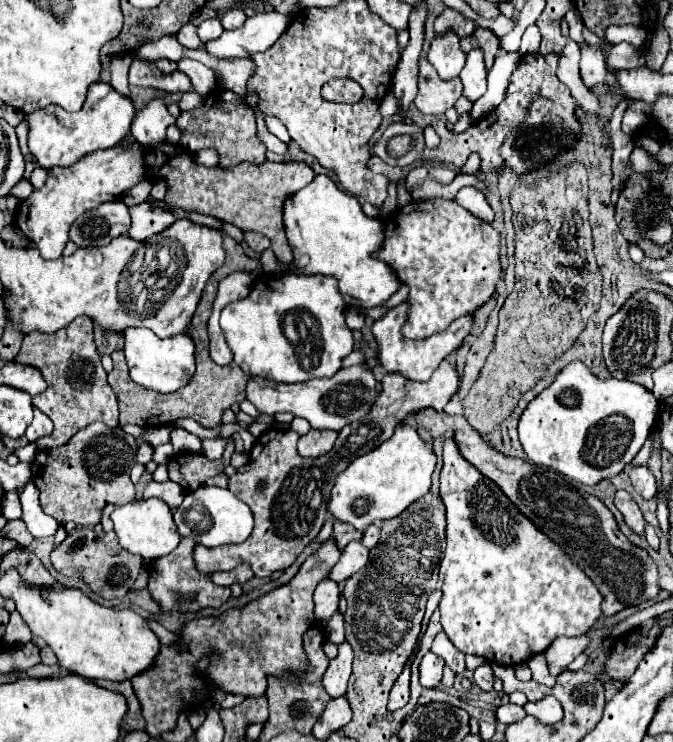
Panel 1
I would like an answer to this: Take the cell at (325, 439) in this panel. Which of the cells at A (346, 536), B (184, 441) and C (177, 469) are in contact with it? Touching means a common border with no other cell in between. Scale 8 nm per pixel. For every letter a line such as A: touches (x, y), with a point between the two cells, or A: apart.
A: apart
B: apart
C: apart

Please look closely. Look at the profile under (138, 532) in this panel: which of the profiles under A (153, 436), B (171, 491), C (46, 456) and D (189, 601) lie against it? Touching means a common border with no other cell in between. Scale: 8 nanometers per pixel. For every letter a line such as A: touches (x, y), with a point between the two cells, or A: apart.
A: apart
B: touches (162, 501)
C: touches (126, 503)
D: touches (170, 552)

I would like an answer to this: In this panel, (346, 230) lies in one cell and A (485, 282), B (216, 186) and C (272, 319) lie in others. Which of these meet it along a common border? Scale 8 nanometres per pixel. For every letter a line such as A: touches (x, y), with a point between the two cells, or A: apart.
A: touches (383, 259)
B: touches (283, 219)
C: touches (326, 275)

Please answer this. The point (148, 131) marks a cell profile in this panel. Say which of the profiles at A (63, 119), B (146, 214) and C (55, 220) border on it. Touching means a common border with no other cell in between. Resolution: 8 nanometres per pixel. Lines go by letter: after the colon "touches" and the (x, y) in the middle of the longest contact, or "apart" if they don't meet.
A: touches (132, 121)
B: apart
C: touches (142, 143)

